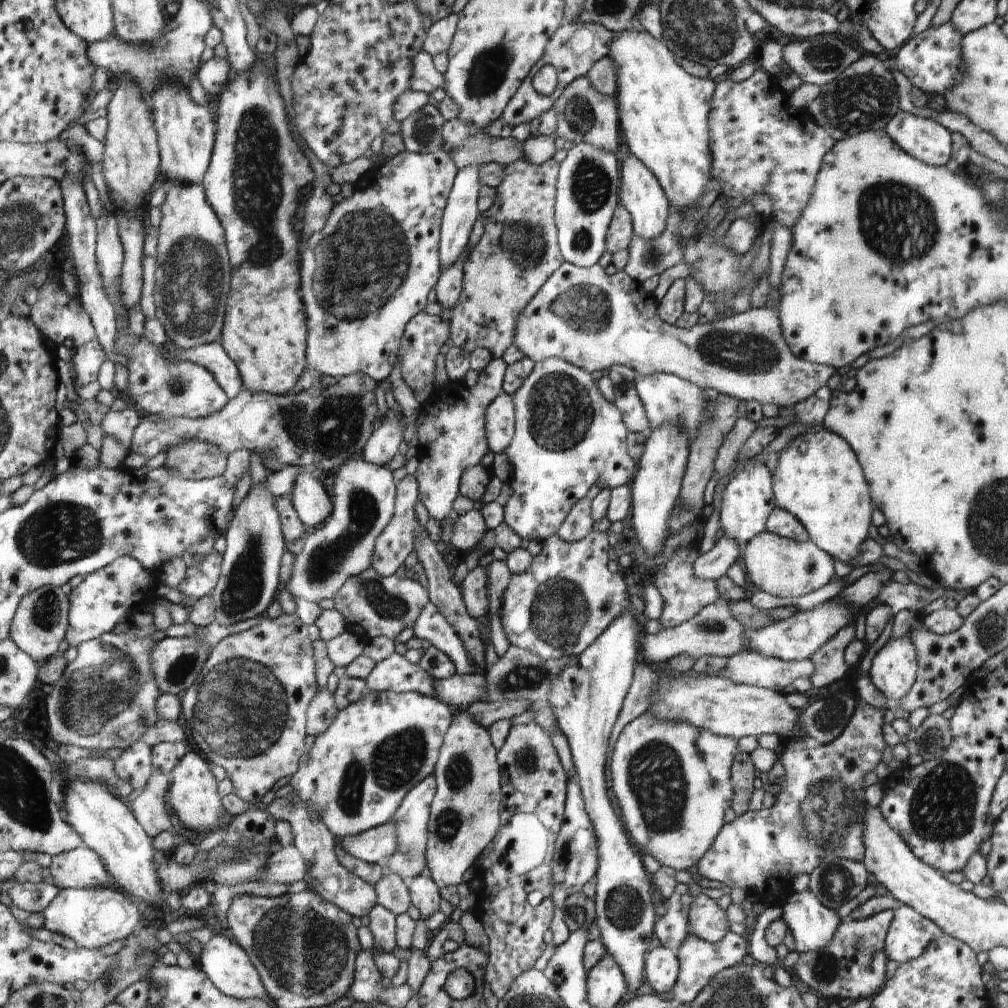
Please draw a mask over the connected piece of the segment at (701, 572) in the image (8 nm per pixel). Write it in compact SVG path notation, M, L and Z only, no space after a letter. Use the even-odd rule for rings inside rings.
M730 536L718 538L714 548L706 554L699 553L692 565L692 574L702 580L716 581L728 574L734 562L740 562L745 546L738 540L730 540Z

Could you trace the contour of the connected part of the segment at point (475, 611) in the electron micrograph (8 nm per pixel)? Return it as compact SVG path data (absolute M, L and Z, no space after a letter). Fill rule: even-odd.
M476 566L474 570L468 572L460 586L462 599L466 604L466 610L472 618L481 622L488 612L488 568L485 566Z

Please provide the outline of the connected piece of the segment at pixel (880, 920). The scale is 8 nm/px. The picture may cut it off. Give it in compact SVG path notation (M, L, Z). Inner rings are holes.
M884 910L862 920L843 920L826 948L798 954L798 962L793 967L794 974L806 986L810 986L812 992L830 999L835 1007L872 996L886 981L886 965L889 958L885 951L885 938L893 924L894 911Z

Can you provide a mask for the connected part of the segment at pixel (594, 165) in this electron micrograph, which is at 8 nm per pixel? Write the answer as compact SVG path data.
M576 143L574 148L568 150L568 156L560 163L558 172L554 214L558 247L565 256L565 262L582 268L598 265L610 222L616 212L618 190L620 174L614 153L590 146L589 143Z

